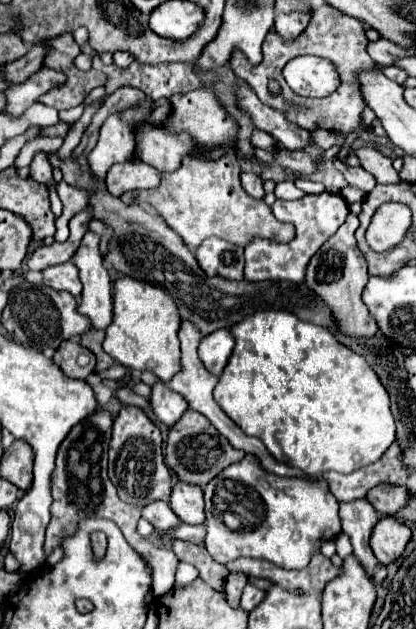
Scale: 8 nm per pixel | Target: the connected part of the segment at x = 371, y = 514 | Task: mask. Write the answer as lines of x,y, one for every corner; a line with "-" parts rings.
364,498
352,502
340,502
340,520
342,520
342,532
352,542
354,558
364,568
366,576
372,578
378,560
372,554
368,540
370,540
370,532
374,530
374,524
378,522
378,512

